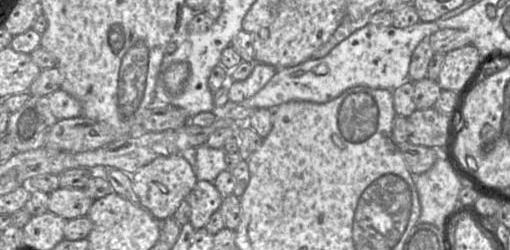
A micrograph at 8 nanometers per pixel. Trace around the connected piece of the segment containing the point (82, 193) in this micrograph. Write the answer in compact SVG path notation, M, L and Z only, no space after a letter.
M59 188L49 196L48 211L66 221L85 217L94 202L84 189Z

